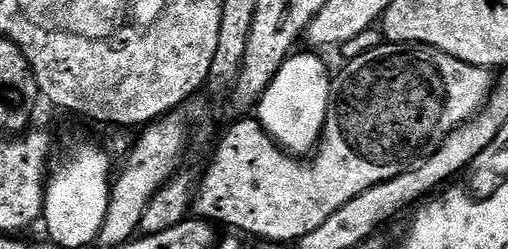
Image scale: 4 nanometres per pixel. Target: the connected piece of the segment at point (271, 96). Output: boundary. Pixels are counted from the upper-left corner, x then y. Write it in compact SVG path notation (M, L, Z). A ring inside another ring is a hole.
M300 52L291 54L280 66L257 105L256 116L263 128L283 145L299 144L302 148L313 149L328 127L326 115L330 112L330 72L320 57Z

